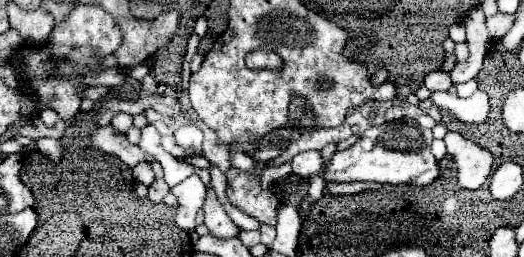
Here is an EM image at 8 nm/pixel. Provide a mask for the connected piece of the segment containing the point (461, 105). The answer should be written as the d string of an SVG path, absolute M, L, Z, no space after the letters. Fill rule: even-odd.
M481 90L467 98L452 95L448 91L436 91L436 93L430 93L430 99L434 101L434 105L450 111L463 122L483 123L490 112L489 97Z

